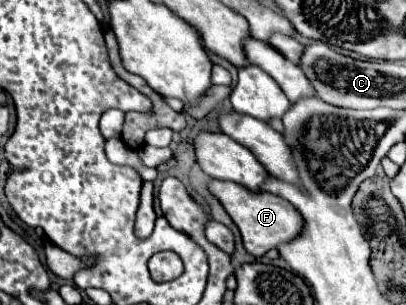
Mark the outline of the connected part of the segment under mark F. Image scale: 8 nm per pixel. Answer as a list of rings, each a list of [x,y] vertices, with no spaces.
[[[213,179],[209,183],[209,191],[223,203],[225,211],[231,215],[233,223],[241,231],[245,249],[255,257],[261,257],[269,249],[275,249],[281,243],[293,241],[295,237],[299,237],[303,233],[303,227],[305,227],[303,215],[291,203],[287,203],[287,199],[281,199],[279,195],[271,195],[265,191],[253,193],[253,191],[249,191],[237,183],[217,181],[217,179]]]

